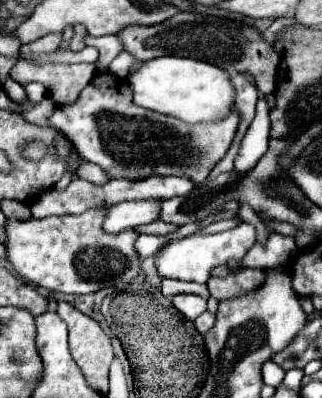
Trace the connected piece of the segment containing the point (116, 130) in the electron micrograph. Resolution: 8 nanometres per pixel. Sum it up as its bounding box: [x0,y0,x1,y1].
[50,71,238,185]

